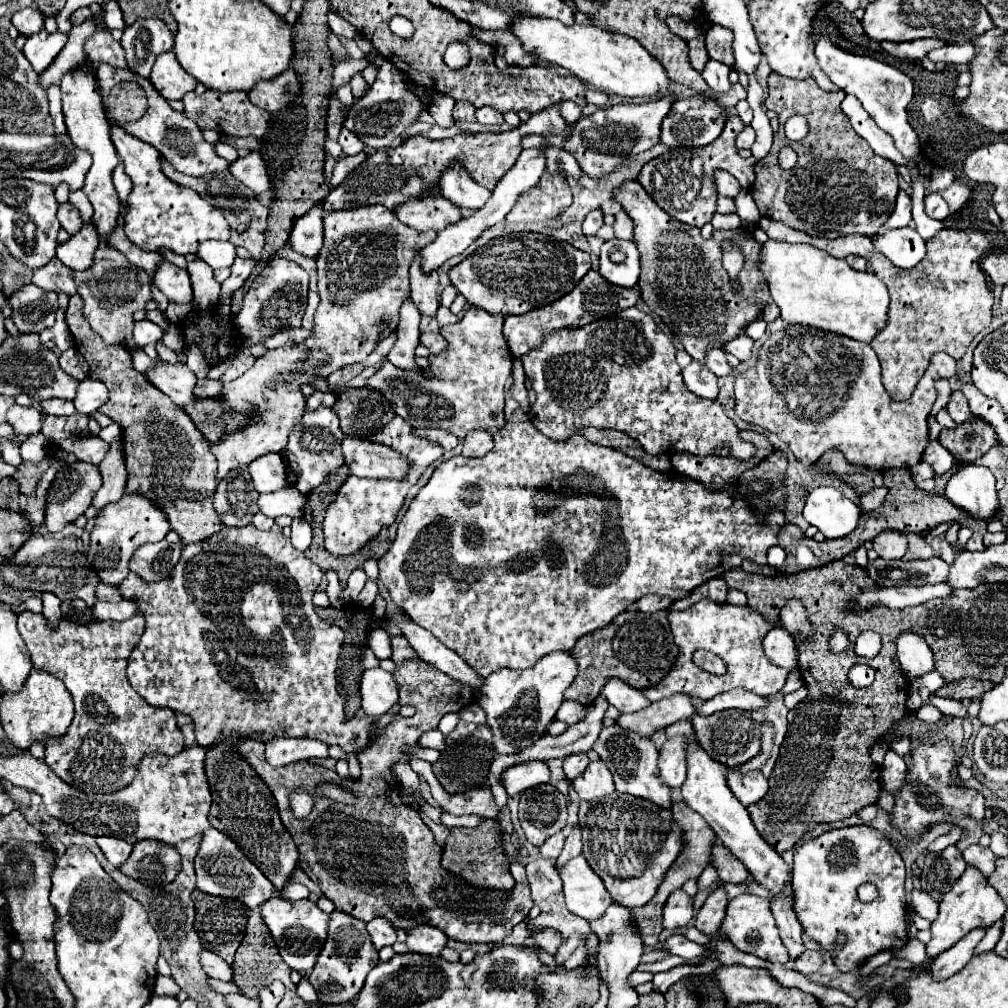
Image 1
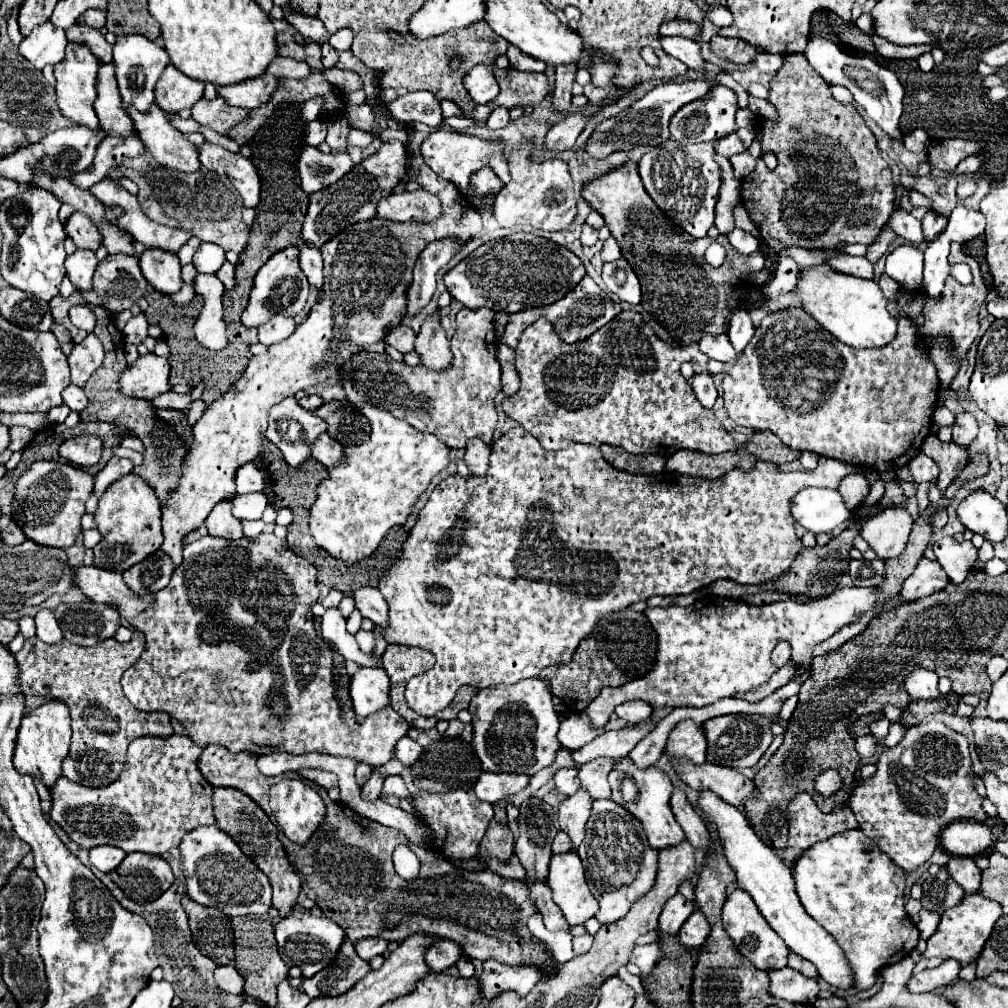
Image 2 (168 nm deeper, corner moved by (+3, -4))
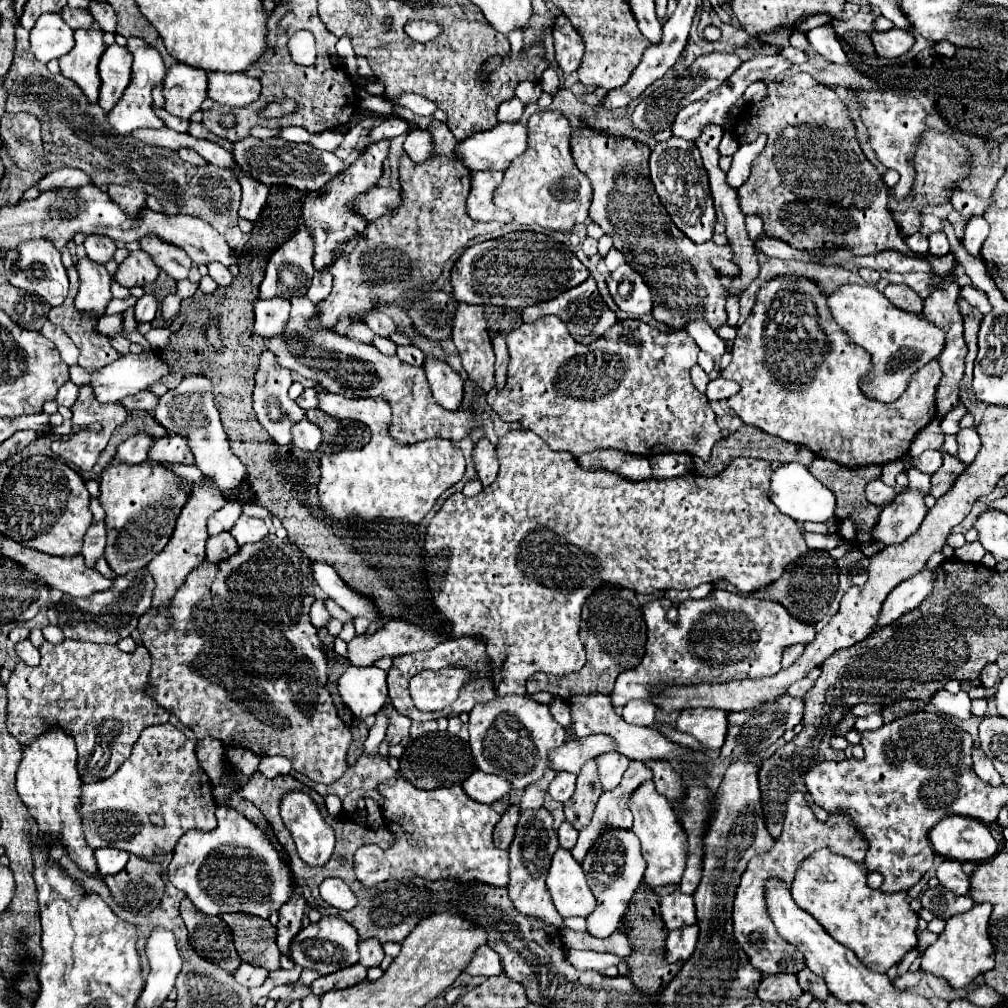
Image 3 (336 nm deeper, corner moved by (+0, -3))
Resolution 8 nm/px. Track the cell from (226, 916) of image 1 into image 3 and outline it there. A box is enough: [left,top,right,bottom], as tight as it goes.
[181,898,241,972]

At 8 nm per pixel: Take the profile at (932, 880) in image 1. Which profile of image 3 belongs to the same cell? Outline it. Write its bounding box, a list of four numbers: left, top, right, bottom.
[921,886,975,920]

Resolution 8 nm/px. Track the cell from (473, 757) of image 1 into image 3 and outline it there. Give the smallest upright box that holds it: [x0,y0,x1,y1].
[399,732,477,790]

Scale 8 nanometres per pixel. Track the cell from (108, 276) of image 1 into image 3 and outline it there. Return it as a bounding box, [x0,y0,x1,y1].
[115,250,159,288]

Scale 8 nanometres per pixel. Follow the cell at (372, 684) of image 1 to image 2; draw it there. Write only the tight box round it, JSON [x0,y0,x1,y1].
[350,667,390,717]

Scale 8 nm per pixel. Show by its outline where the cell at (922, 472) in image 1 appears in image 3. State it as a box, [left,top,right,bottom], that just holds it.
[909,450,943,476]

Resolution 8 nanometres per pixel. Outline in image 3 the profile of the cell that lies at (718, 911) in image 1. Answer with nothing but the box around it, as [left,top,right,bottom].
[665,926,699,964]

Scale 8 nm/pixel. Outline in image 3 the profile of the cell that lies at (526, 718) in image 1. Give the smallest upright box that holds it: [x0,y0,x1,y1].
[469,694,565,790]

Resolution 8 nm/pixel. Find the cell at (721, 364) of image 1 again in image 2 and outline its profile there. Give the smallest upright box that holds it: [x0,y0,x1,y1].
[502,309,736,455]

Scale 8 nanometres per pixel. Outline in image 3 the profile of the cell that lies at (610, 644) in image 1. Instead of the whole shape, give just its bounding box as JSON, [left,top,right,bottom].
[527,584,647,700]

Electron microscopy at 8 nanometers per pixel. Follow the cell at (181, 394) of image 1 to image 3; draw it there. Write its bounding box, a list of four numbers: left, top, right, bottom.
[69,352,167,402]

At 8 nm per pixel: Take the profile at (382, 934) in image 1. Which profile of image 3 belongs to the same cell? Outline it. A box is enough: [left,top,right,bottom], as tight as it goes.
[359,942,385,968]

